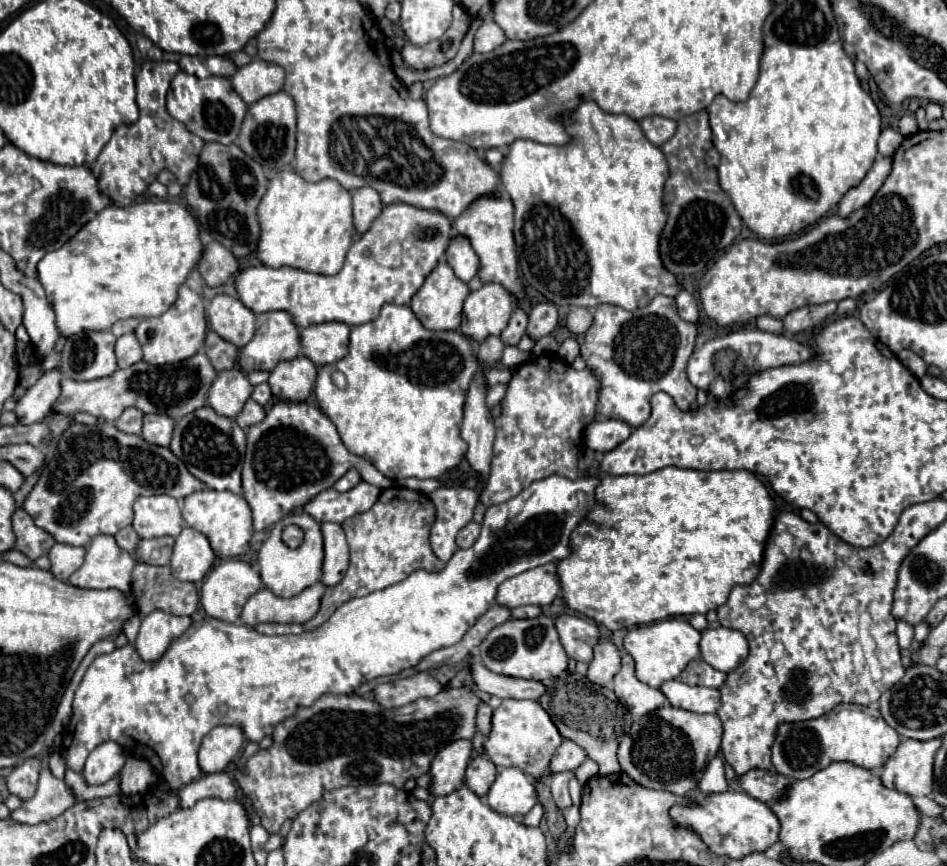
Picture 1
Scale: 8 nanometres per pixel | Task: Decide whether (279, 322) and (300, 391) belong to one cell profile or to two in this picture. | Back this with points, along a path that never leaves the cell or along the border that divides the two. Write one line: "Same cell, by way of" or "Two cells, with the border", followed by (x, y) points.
Two cells, with the border (270, 374), (281, 361), (290, 361), (300, 354)

